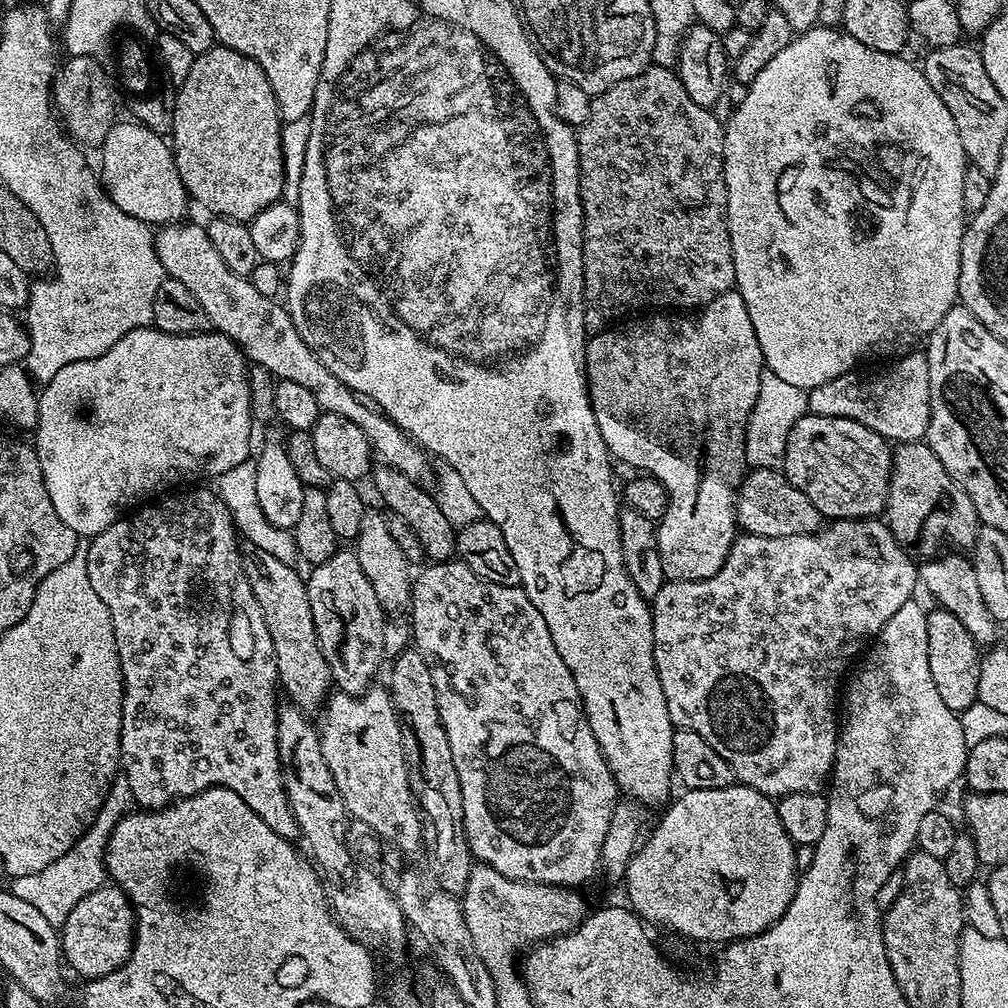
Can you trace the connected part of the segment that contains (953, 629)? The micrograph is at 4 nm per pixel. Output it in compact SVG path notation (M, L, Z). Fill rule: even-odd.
M937 607L935 611L928 612L926 622L930 674L934 674L934 686L938 686L938 695L942 697L942 702L946 702L952 712L964 714L971 704L977 703L978 670L982 652L974 638L966 634L966 626L962 626L962 622L954 618L954 614L941 607Z

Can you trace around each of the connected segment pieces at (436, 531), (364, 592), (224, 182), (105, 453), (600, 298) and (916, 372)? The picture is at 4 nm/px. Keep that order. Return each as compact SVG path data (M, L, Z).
M380 464L373 467L370 472L370 481L376 487L380 500L385 504L388 512L398 514L406 526L414 530L418 538L423 555L432 562L444 562L455 553L457 529L446 520L445 515L439 509L435 495L427 487L413 482L402 474L402 470L394 470L389 464Z
M338 550L326 562L315 565L307 573L306 583L310 598L310 614L314 616L314 630L318 634L318 646L330 666L332 683L339 691L348 696L361 696L373 687L376 671L380 663L385 663L383 652L383 630L386 623L384 607L378 602L378 594L374 594L374 586L370 586L370 578L362 574L362 566L358 562L355 551Z
M223 46L199 53L194 66L190 66L190 74L186 74L186 82L175 89L170 131L173 158L189 197L209 208L209 213L245 222L251 222L266 206L277 203L284 195L281 127L274 90L254 58L246 58L246 54Z
M149 326L149 327L146 327L146 328L139 328L139 329L138 329L138 330L130 330L130 334L126 334L126 335L125 335L125 336L123 336L123 337L122 337L122 338L118 338L118 342L114 342L114 346L110 346L110 350L106 350L106 354L98 354L98 358L90 358L90 359L89 359L89 360L83 360L83 361L82 361L82 362L70 362L70 363L69 363L69 364L67 364L67 365L66 365L66 366L62 366L62 370L58 370L58 374L54 374L54 378L50 378L50 382L49 382L49 383L48 383L48 384L46 384L46 385L43 385L43 388L42 388L42 391L41 391L41 392L40 392L40 393L39 393L39 408L38 408L38 416L37 416L37 424L36 424L36 426L35 426L35 427L34 427L34 434L36 434L36 440L35 440L35 439L34 439L34 447L35 447L35 450L36 450L36 453L37 453L37 454L38 454L38 462L39 462L39 463L40 463L40 465L41 465L41 466L42 466L42 478L43 478L43 479L44 479L44 485L45 485L45 486L46 486L46 490L47 490L47 491L48 491L48 493L49 493L49 494L50 494L50 502L54 502L54 511L56 511L56 513L57 513L57 514L58 514L58 518L62 518L62 522L66 522L66 526L70 526L70 530L74 530L74 531L75 531L75 532L76 532L76 534L77 534L77 537L80 537L80 538L84 538L84 536L85 536L85 538L91 538L91 537L93 537L93 536L97 536L97 535L98 535L98 534L102 534L102 530L106 530L106 526L110 526L110 525L111 525L111 524L113 524L113 523L114 523L114 521L115 521L115 520L118 520L118 519L120 519L120 517L121 517L121 516L123 516L123 515L125 515L125 513L127 513L127 512L128 512L128 511L129 511L129 509L131 509L131 508L132 508L132 507L133 507L133 505L135 505L135 504L136 504L136 503L137 503L137 502L140 502L140 501L143 501L143 500L144 500L144 499L145 499L145 498L148 498L148 497L144 497L144 498L143 498L143 496L148 496L148 495L150 495L150 494L151 494L151 492L160 492L160 491L161 491L161 492L160 492L160 493L163 493L163 492L164 492L164 491L165 491L165 489L164 489L164 490L163 490L163 488L164 488L164 487L166 487L166 486L167 486L167 484L176 484L176 483L178 483L178 482L179 482L179 480L188 480L188 479L190 479L190 478L191 478L191 476L200 476L200 475L204 475L204 476L209 476L209 478L215 478L215 477L217 477L217 476L220 476L220 475L221 475L221 474L223 474L223 472L225 472L225 471L226 471L226 470L231 470L231 469L232 469L232 467L234 467L234 466L238 466L238 462L242 462L242 461L243 461L243 460L247 460L247 459L249 459L249 456L250 456L250 453L248 453L248 451L250 451L250 450L251 450L251 448L252 448L252 444L251 444L251 440L252 440L252 427L254 427L254 421L253 421L253 419L252 419L252 411L251 411L251 410L250 410L250 390L249 390L249 389L248 389L248 370L249 370L249 367L250 367L250 364L249 364L249 361L248 361L248 360L247 360L247 359L246 359L246 357L245 357L245 354L244 354L244 351L242 351L242 349L241 349L241 348L240 348L240 347L239 347L239 346L237 346L237 344L236 344L236 343L235 343L235 342L233 342L233 340L231 340L231 339L230 339L230 338L229 338L229 336L223 336L223 334L221 334L221 333L220 333L220 332L217 332L217 331L215 331L215 330L209 330L209 331L207 331L207 332L195 332L195 333L194 333L194 334L186 334L186 335L185 335L185 336L171 336L171 335L170 335L170 334L166 334L166 333L165 333L165 332L159 332L159 331L158 331L158 329L156 329L156 328L155 328L155 326Z
M649 66L634 78L626 78L610 90L599 92L591 97L588 117L584 125L578 128L576 145L578 152L580 177L580 201L584 215L584 331L595 334L604 331L619 316L627 312L636 312L639 308L654 308L650 310L700 310L705 305L714 302L722 294L733 291L736 282L734 270L734 250L730 242L728 229L728 191L724 177L724 130L717 114L711 108L698 106L690 94L686 94L686 86L682 86L679 75L671 68Z
M920 350L893 359L888 362L893 364L877 372L853 370L822 386L807 389L809 413L822 418L850 418L862 422L862 426L896 444L923 441L930 426L930 366L927 355L916 351Z

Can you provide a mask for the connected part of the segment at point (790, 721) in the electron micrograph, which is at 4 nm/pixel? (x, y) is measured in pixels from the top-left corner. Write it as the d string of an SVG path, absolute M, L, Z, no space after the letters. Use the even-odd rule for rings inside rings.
M869 518L866 520L834 520L825 523L817 532L811 532L810 534L794 534L793 536L787 536L786 538L766 538L765 536L750 536L747 534L737 535L730 546L726 562L722 566L722 570L718 570L718 574L714 574L710 578L702 578L701 580L668 580L662 586L662 590L658 590L658 594L650 601L650 607L652 609L652 633L654 634L654 662L656 663L656 669L658 670L658 682L662 682L662 694L666 694L666 710L670 710L670 718L672 719L673 725L675 725L676 728L694 730L694 734L702 734L702 738L706 738L706 742L710 742L710 746L714 746L714 750L718 750L718 754L722 754L722 758L726 758L726 762L730 762L730 766L734 770L734 774L739 783L749 784L754 790L763 792L765 796L779 798L781 796L789 796L790 794L802 794L803 792L820 792L821 789L823 789L823 784L825 787L825 785L829 783L833 767L836 763L838 693L842 688L842 680L840 684L840 675L842 675L844 671L846 671L845 673L849 671L848 660L854 659L853 661L855 661L857 657L865 651L869 641L880 633L882 626L886 626L886 622L890 622L890 617L894 615L901 606L906 606L908 600L913 599L915 592L912 591L914 591L915 588L918 588L917 561L896 541L894 534L888 528L887 523L880 518Z

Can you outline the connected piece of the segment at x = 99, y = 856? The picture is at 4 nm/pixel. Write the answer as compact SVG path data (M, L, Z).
M127 790L108 792L94 822L80 835L78 842L74 842L74 846L70 846L70 850L66 850L62 858L57 858L50 862L50 866L38 870L38 874L15 877L11 881L10 890L15 896L22 898L22 902L30 902L30 906L36 907L46 917L46 922L62 926L66 918L70 918L70 910L74 910L74 906L78 906L78 902L82 902L86 894L94 894L94 890L105 887L104 855L108 849L110 834L114 826L118 826L120 819L133 811L133 808L134 801Z

